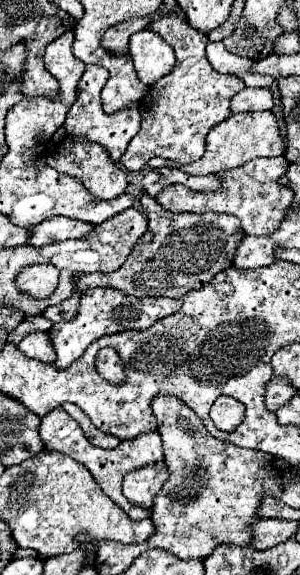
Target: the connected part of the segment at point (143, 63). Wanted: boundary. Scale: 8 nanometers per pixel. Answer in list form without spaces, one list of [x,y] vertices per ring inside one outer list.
[[[139,31],[129,39],[129,51],[135,63],[137,77],[145,85],[153,85],[157,79],[167,75],[175,65],[173,49],[153,31]]]

